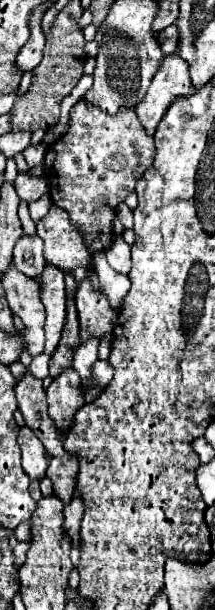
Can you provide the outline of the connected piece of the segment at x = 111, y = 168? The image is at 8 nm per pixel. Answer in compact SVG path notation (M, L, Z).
M80 100L70 110L70 128L66 134L62 134L54 144L48 146L44 156L44 176L48 180L50 198L56 206L68 212L70 222L82 232L84 244L88 252L94 256L98 252L104 252L112 240L114 240L114 216L116 206L126 200L128 194L134 192L134 186L138 178L148 170L154 162L154 140L142 130L142 124L138 122L138 116L132 106L122 106L116 114L106 114L92 106L86 100Z

